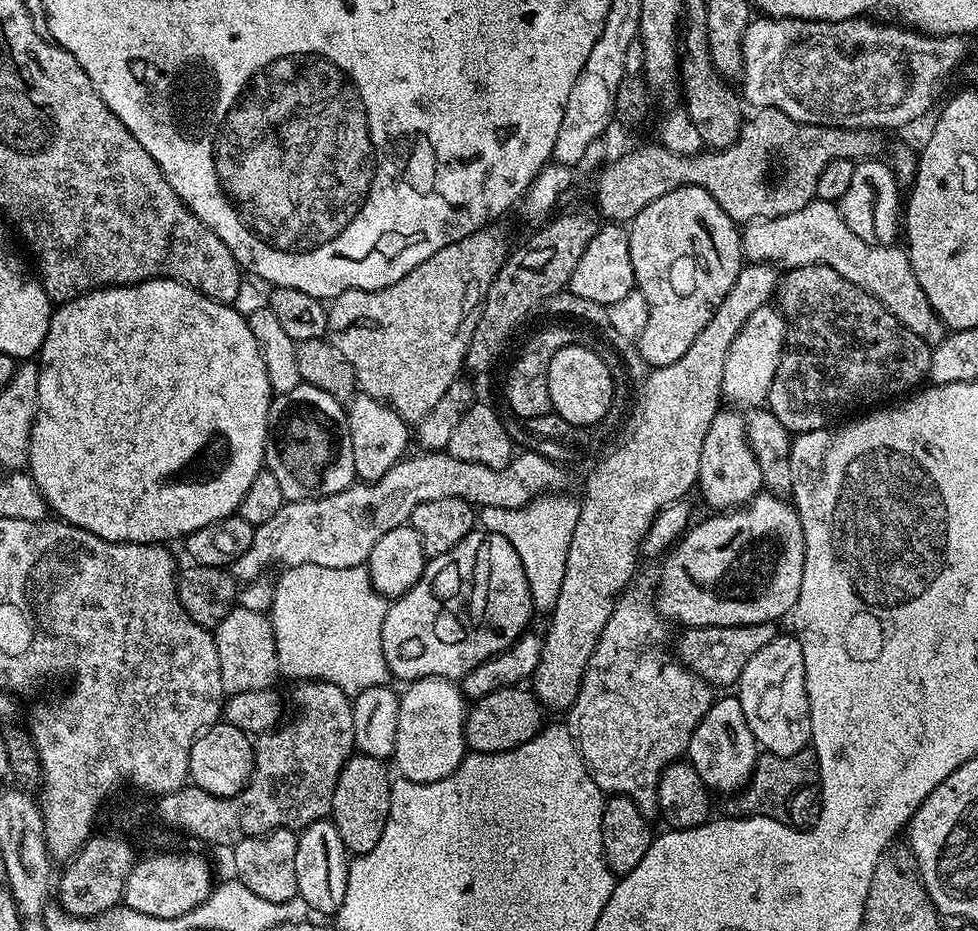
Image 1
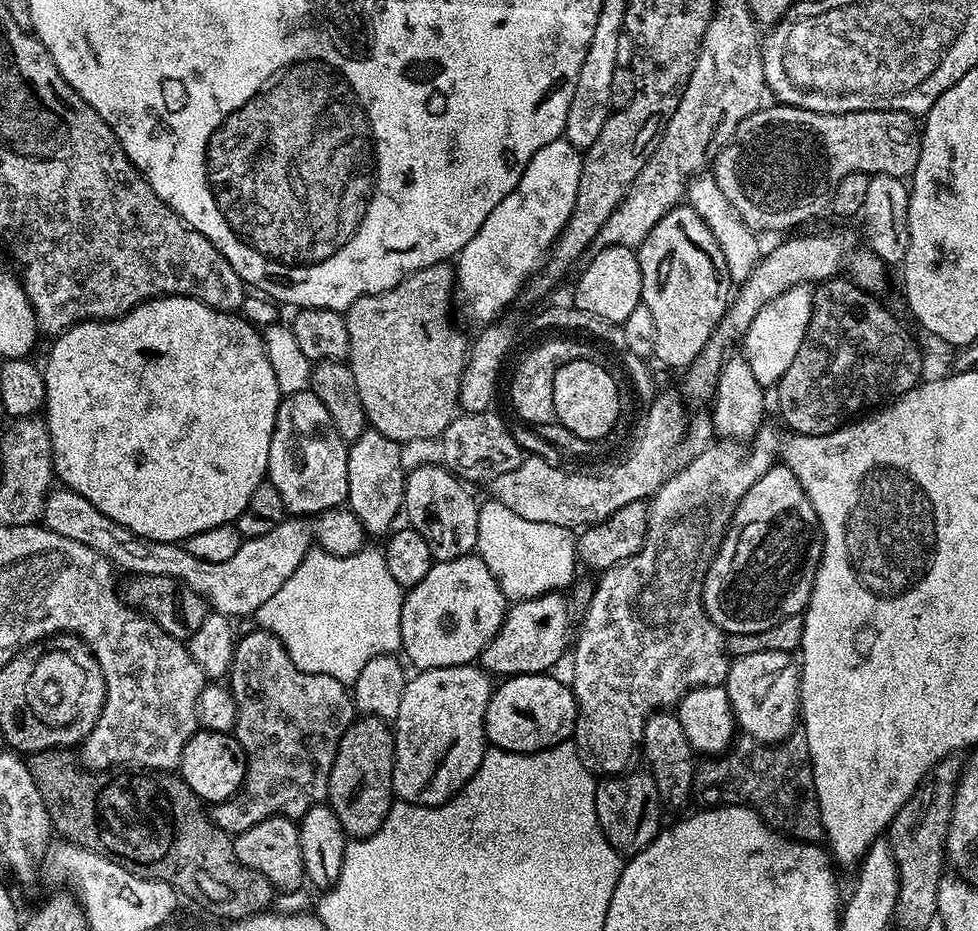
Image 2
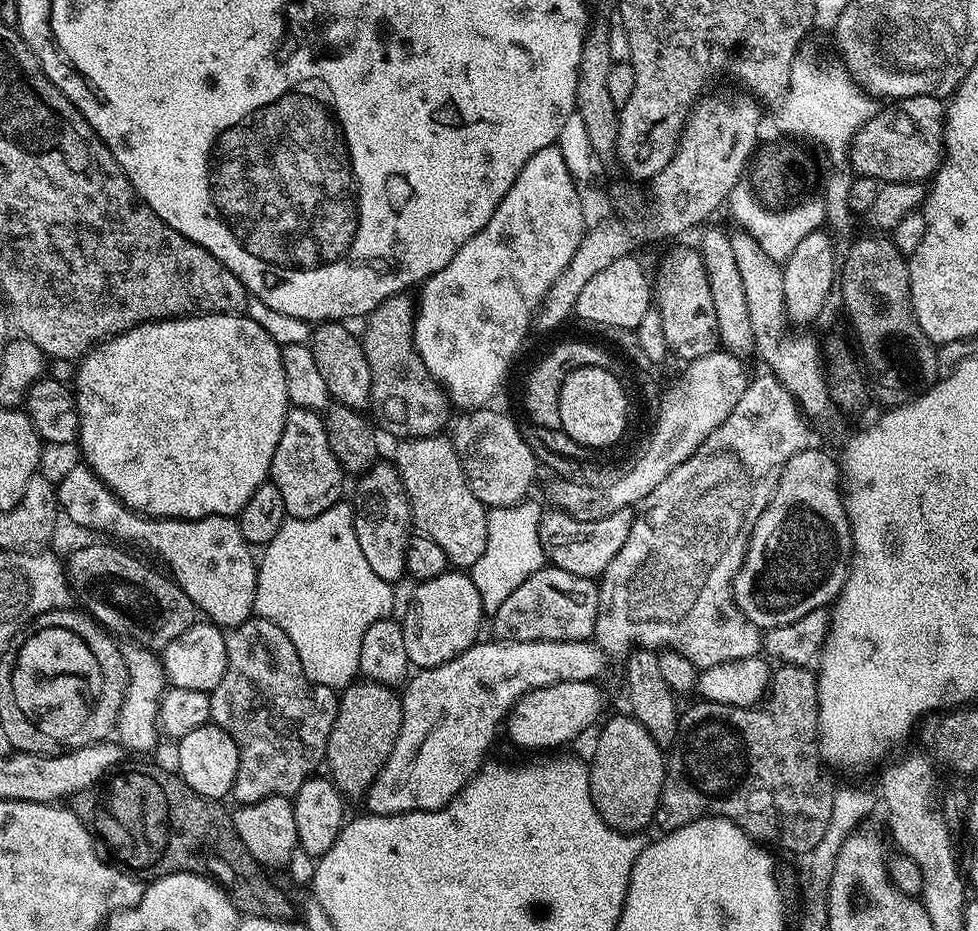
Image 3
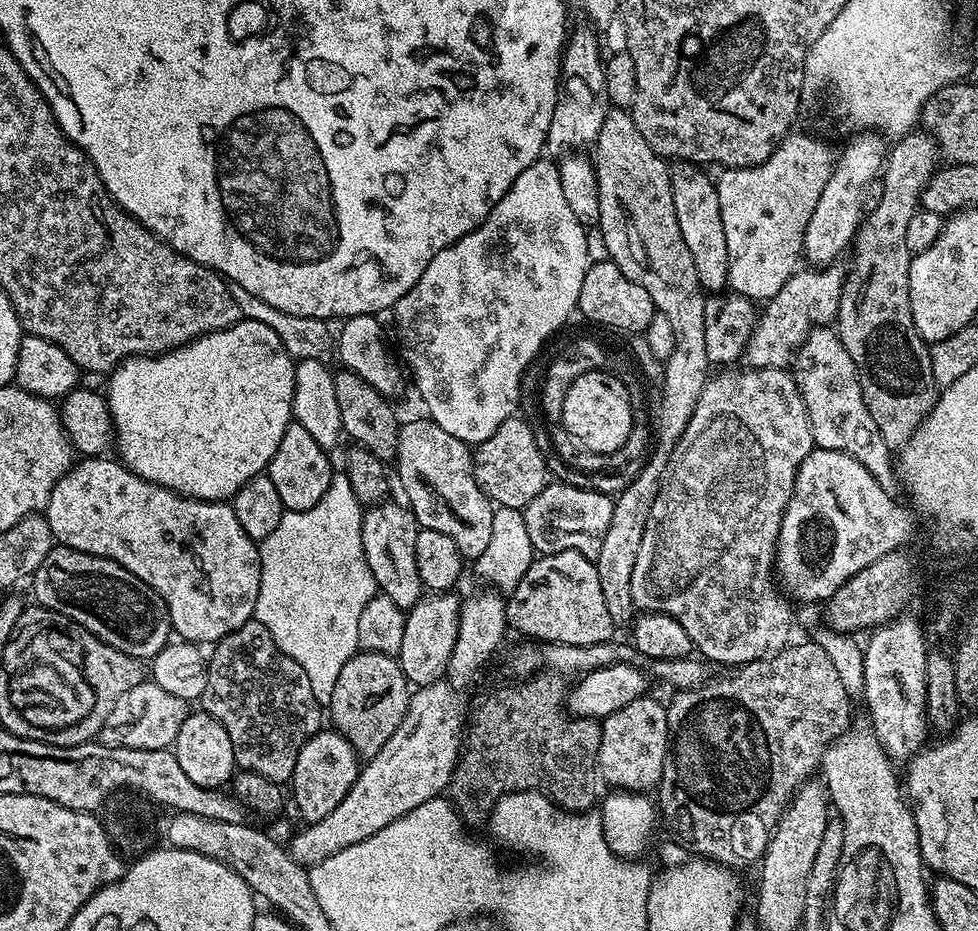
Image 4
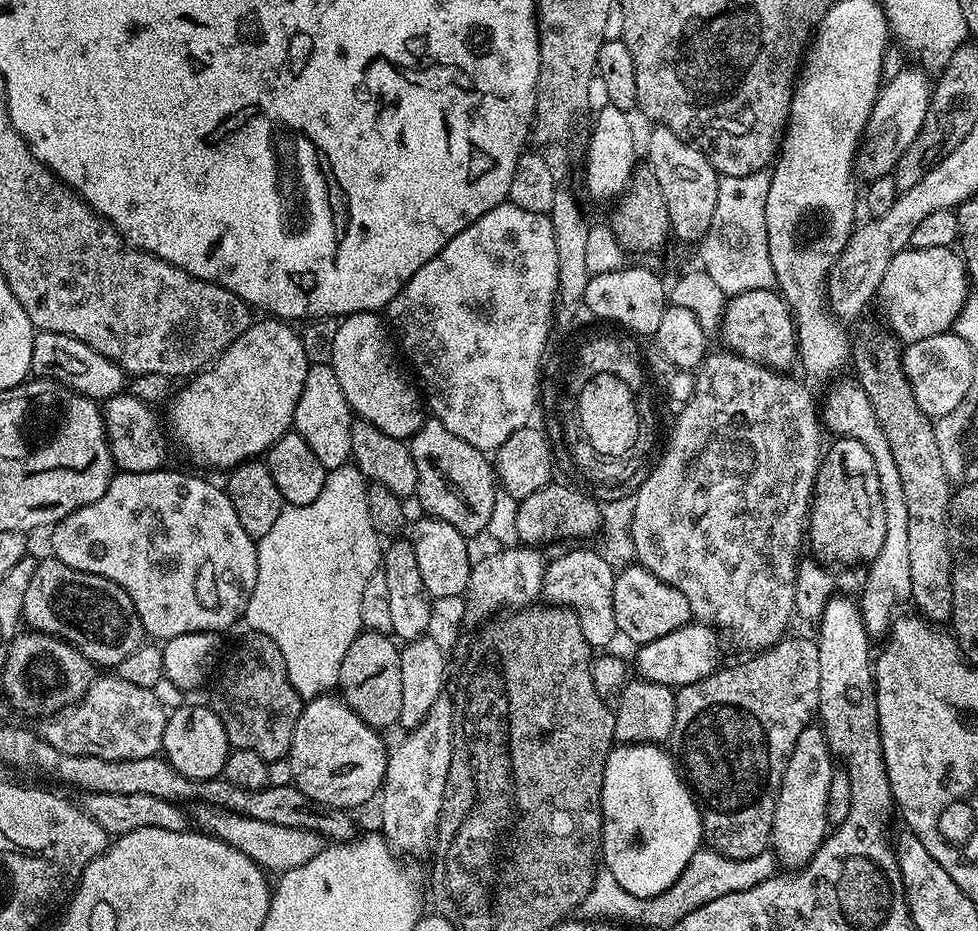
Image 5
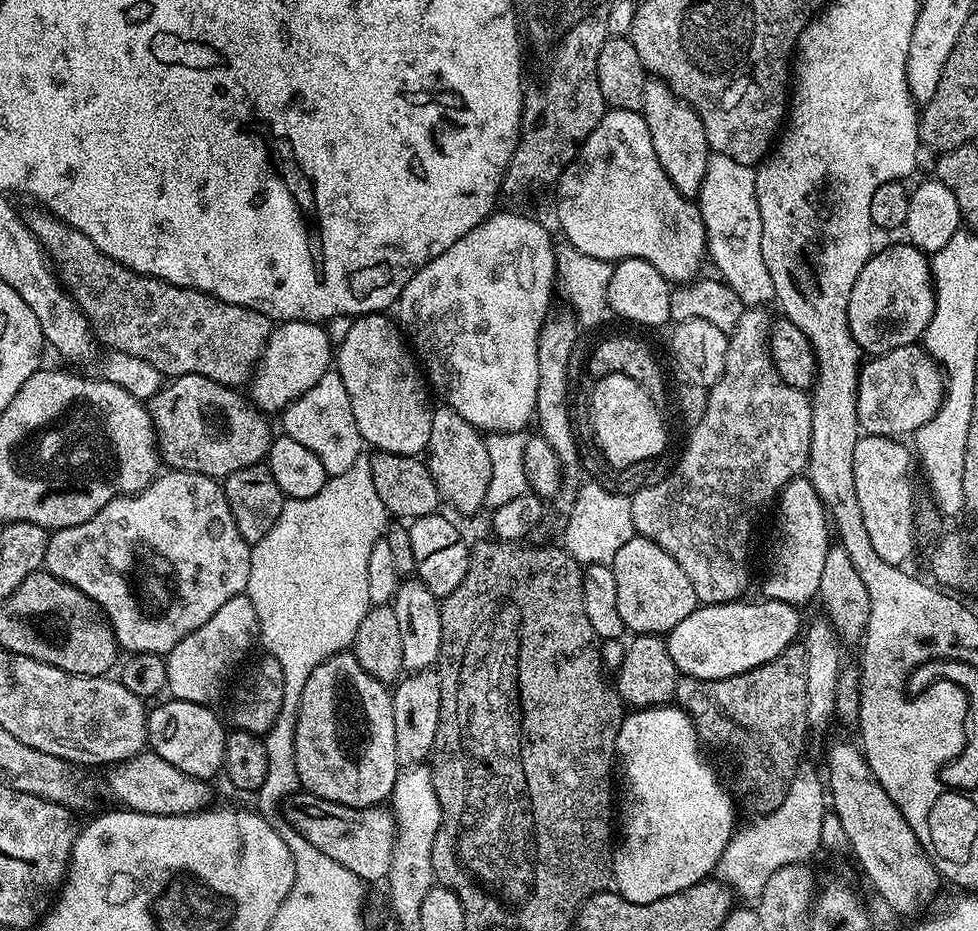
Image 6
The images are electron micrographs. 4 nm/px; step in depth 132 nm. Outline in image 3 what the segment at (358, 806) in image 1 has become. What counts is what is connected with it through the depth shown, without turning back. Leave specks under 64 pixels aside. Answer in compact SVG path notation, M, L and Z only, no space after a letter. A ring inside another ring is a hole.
M357 679L339 693L340 705L334 718L334 726L330 730L330 738L326 742L326 772L337 790L345 797L363 797L374 778L380 774L386 758L394 750L394 742L402 726L404 706L401 697L396 697L397 689L387 684L379 684L373 680Z

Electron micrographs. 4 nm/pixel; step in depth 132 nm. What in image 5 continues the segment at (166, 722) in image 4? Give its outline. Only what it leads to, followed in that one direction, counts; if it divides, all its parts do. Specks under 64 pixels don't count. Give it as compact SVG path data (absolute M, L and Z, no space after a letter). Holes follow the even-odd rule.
M115 674L100 675L75 703L49 715L38 728L39 735L54 746L54 750L71 756L133 760L157 755L162 749L169 709L158 702L153 689L134 686L134 682L126 682Z

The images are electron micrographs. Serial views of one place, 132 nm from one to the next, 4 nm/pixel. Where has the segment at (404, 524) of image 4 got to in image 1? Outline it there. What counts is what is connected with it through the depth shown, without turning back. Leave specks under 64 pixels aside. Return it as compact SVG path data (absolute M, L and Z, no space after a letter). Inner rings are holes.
M357 394L347 401L348 429L350 430L350 450L354 454L356 480L371 482L382 478L390 466L405 459L410 444L409 425L388 404L375 400L372 396Z

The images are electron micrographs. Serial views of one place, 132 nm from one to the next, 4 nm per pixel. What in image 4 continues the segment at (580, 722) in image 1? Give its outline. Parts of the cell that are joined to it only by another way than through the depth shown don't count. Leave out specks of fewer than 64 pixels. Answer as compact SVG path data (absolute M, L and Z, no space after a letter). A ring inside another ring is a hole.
M745 367L744 372L732 371L736 370L725 371L728 372L725 376L713 375L704 385L702 398L698 398L698 406L686 426L678 446L674 446L674 450L670 454L670 462L666 466L663 478L660 479L658 498L654 498L654 506L650 506L650 518L646 522L646 534L642 534L642 546L638 549L634 574L630 574L630 594L633 605L641 613L661 612L678 621L682 630L686 630L686 634L690 634L693 649L705 661L711 662L713 665L716 663L739 666L778 654L790 643L788 635L792 632L792 624L794 625L794 608L791 608L793 605L781 595L774 583L776 543L784 511L794 494L798 466L802 466L806 454L812 452L814 445L810 430L810 418L806 414L806 402L802 402L802 394L798 394L798 386L792 378L791 371L783 368L749 367Z

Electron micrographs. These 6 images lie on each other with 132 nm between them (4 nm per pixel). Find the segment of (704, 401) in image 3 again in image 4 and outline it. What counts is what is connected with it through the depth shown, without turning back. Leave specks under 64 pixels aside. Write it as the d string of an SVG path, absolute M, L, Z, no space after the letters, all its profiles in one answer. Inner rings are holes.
M839 263L829 264L821 267L819 270L808 270L804 272L797 270L795 274L788 279L786 286L774 294L762 308L762 311L756 317L756 325L750 334L750 342L746 342L743 363L749 368L783 368L787 369L791 365L797 348L803 344L804 339L812 333L812 329L817 326L828 326L835 321L838 302L842 298L842 286L844 285L845 269Z

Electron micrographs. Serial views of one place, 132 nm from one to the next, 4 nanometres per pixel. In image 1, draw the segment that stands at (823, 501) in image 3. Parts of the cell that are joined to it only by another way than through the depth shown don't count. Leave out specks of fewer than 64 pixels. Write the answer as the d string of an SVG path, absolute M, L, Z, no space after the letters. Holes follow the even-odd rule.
M764 490L761 491L759 496L753 498L749 504L745 504L744 507L729 510L723 514L712 514L709 520L704 520L700 525L698 524L689 527L688 531L680 537L675 547L671 549L671 552L663 559L663 562L665 561L664 577L660 580L660 593L655 593L654 596L656 606L660 610L660 615L665 618L673 616L680 623L680 626L690 628L771 624L773 622L780 622L783 616L785 619L798 602L798 594L802 590L802 570L804 569L804 531L802 530L800 515L796 512L795 507L787 499Z

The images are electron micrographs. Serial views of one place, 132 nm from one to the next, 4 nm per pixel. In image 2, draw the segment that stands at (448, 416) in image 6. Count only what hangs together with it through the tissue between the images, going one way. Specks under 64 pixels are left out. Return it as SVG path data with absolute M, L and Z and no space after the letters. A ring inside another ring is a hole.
M420 464L407 473L404 481L403 515L415 532L426 538L433 561L453 560L467 556L476 547L478 538L478 500L467 492L465 481L447 467Z

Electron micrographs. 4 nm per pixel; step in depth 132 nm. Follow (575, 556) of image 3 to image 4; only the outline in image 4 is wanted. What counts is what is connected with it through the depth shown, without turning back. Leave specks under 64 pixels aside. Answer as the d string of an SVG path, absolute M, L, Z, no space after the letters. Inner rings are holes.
M550 482L522 509L526 522L526 534L530 534L530 542L537 553L561 552L562 550L574 550L578 554L594 558L598 550L602 550L602 538L606 538L606 530L610 526L610 514L612 513L613 497L606 494L593 492L591 488L575 488L569 484Z

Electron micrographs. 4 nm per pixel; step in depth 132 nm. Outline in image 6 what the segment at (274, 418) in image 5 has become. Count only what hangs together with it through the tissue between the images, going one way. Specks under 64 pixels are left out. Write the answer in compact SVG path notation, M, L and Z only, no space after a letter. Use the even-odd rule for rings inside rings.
M286 320L277 323L252 370L250 399L265 414L283 413L289 404L302 398L322 374L330 370L334 360L334 345L328 340L327 331L310 320Z

